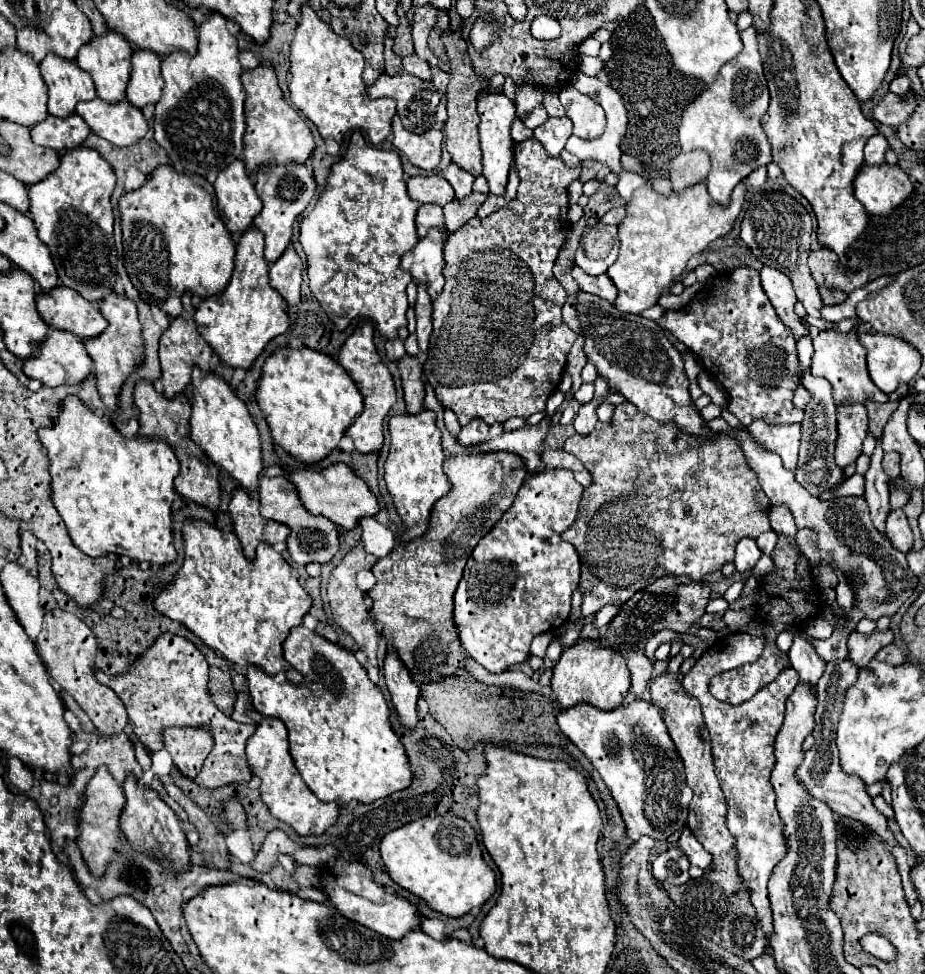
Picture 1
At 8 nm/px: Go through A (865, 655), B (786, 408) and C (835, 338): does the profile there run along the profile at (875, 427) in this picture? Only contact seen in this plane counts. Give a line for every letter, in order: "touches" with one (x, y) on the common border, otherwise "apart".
A: apart
B: apart
C: touches (874, 401)

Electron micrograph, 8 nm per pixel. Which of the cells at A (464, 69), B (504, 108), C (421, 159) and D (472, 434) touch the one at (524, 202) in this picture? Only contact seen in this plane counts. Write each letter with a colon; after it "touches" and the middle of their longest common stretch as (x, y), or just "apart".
A: apart
B: touches (513, 154)
C: apart
D: touches (476, 419)

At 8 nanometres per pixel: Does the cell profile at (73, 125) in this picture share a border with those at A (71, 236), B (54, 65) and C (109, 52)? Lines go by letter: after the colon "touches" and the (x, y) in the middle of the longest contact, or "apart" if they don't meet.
A: touches (73, 148)
B: touches (59, 116)
C: apart

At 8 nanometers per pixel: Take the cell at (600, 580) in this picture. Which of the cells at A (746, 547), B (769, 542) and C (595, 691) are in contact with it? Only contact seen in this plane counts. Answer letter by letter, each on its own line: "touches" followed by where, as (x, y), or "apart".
A: touches (738, 542)
B: touches (762, 533)
C: apart

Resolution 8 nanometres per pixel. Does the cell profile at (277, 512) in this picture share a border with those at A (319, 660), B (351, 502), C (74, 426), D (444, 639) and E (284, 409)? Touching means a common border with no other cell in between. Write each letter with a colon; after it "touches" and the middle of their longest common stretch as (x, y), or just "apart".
A: apart
B: touches (304, 505)
C: apart
D: apart
E: apart

